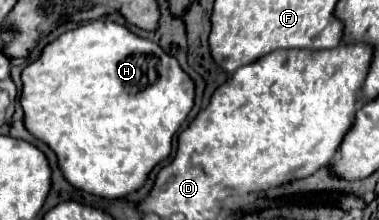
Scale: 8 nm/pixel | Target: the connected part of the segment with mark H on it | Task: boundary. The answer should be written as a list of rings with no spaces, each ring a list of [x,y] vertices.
[[[92,20],[88,24],[82,24],[82,26],[74,28],[74,30],[68,30],[64,34],[60,34],[54,42],[46,44],[42,48],[40,56],[22,70],[20,104],[22,104],[22,110],[24,110],[24,126],[26,126],[26,130],[34,138],[42,140],[44,144],[48,144],[54,150],[54,154],[58,158],[58,166],[60,166],[64,178],[76,190],[82,190],[82,192],[88,192],[88,194],[94,194],[94,196],[100,196],[100,198],[122,198],[122,196],[138,190],[146,182],[148,172],[160,160],[164,160],[170,154],[170,150],[172,150],[170,138],[178,132],[180,124],[186,120],[188,112],[194,106],[194,82],[184,74],[184,70],[180,68],[180,64],[172,56],[168,56],[156,42],[144,40],[144,38],[136,36],[126,26],[120,26],[116,22],[110,22],[110,20]]]

